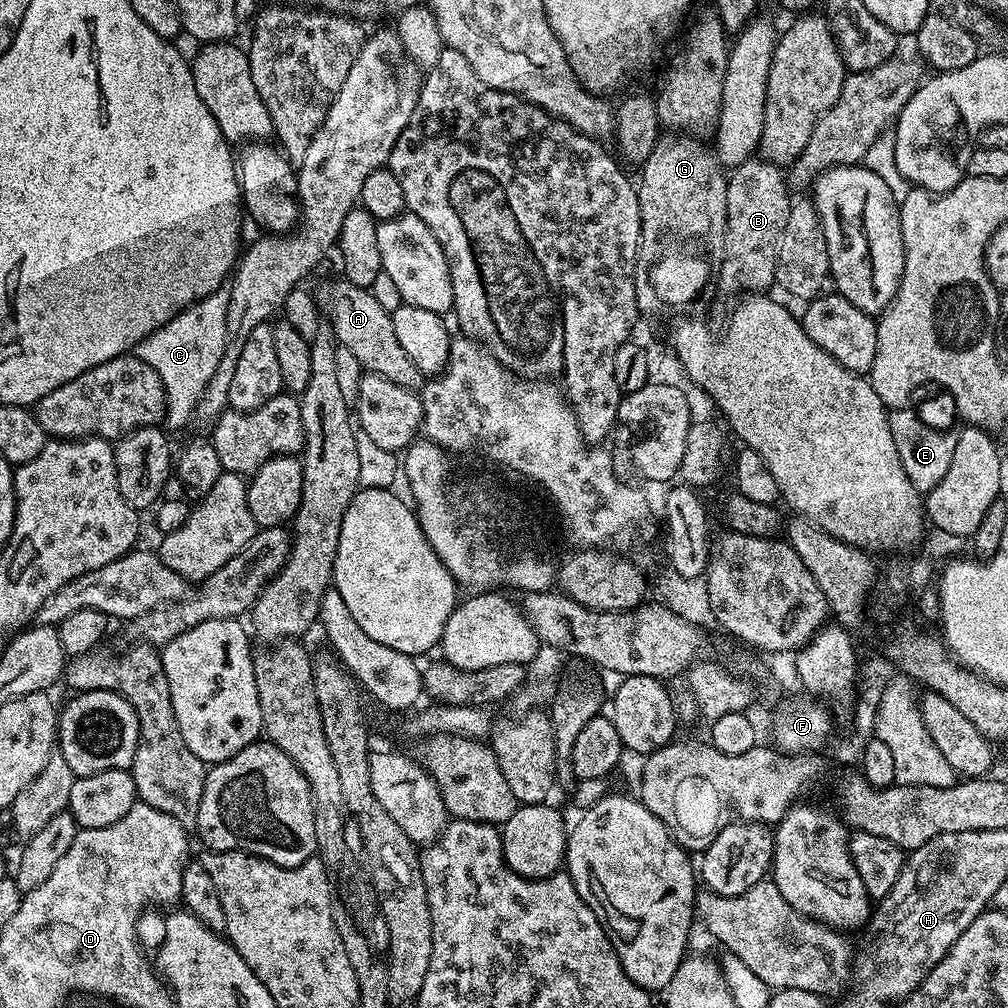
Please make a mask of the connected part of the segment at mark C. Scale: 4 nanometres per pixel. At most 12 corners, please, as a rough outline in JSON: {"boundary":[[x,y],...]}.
{"boundary":[[228,290],[154,330],[134,355],[162,378],[169,429],[195,417],[228,342]]}

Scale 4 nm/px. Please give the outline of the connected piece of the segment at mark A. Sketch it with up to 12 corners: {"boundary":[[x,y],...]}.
{"boundary":[[345,280],[316,290],[337,343],[403,388],[424,377],[390,312]]}

